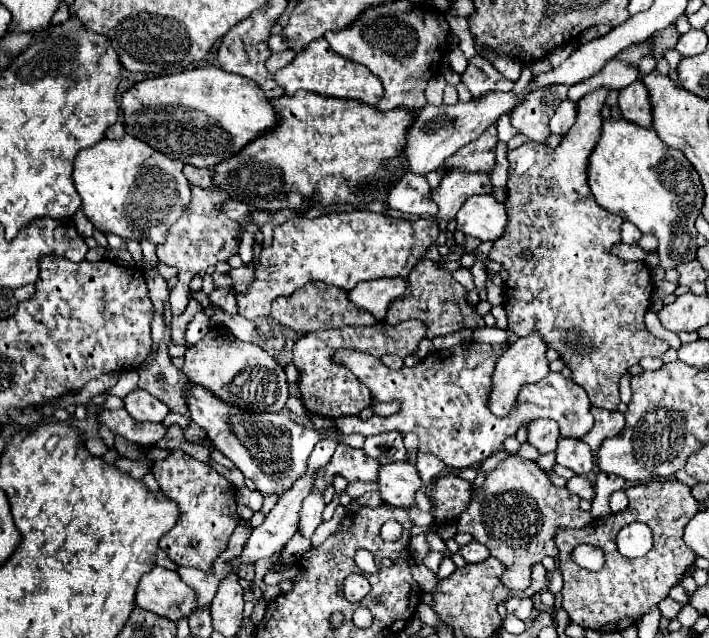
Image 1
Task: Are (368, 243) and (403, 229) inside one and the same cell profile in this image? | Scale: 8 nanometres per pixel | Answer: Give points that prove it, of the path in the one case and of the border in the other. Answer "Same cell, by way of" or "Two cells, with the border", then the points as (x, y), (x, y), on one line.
Same cell, by way of (378, 243)

